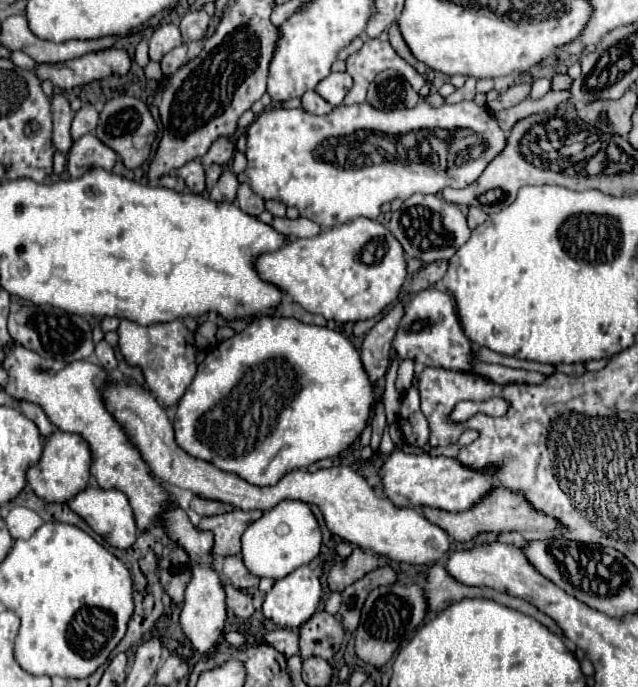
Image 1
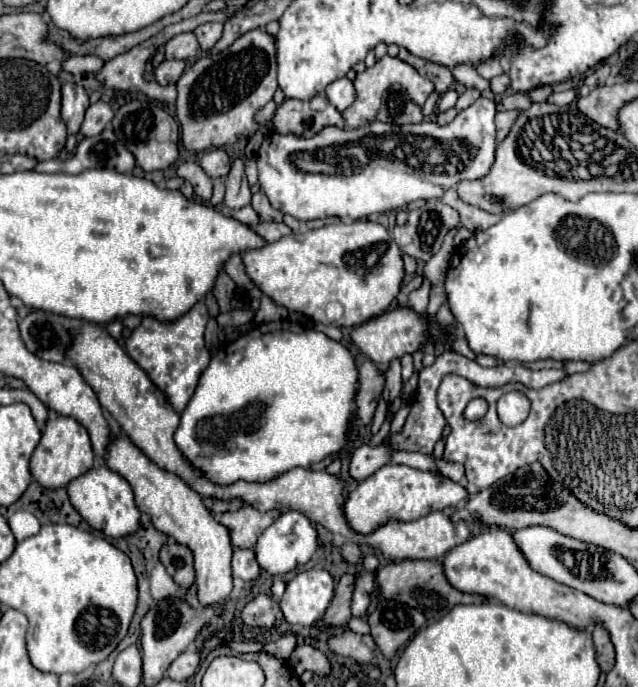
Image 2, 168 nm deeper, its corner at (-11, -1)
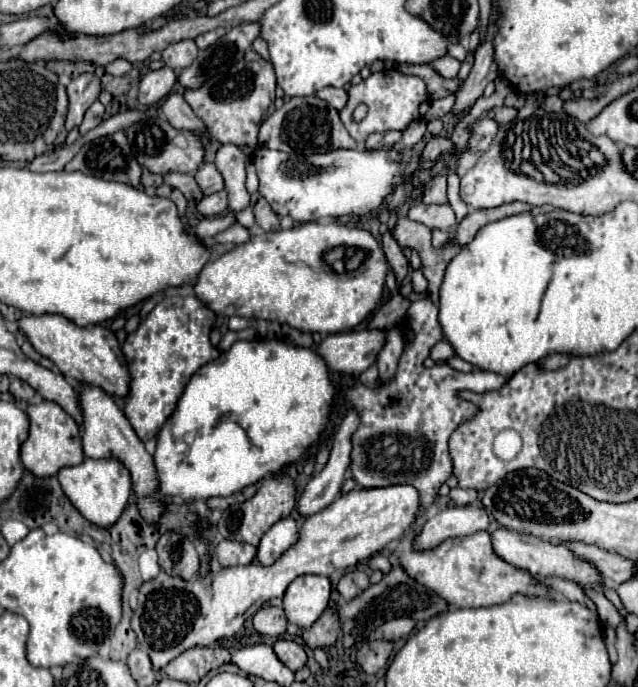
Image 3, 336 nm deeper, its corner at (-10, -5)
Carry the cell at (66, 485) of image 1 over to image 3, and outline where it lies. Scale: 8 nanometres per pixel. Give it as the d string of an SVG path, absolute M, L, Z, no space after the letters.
M41 401L39 405L29 405L27 415L31 429L27 441L21 445L21 461L33 475L39 475L41 479L55 477L63 467L75 467L85 459L79 427L57 403Z

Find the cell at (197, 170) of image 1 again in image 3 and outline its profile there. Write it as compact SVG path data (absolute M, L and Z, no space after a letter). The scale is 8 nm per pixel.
M167 173L163 177L163 181L167 185L171 185L171 187L179 189L187 197L187 201L199 203L203 199L203 191L199 189L199 185L197 185L197 181L195 181L195 177L191 173Z

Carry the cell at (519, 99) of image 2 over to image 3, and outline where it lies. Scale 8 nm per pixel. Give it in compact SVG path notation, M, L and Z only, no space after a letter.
M493 107L491 111L489 111L489 115L499 123L499 125L505 125L505 123L509 123L509 121L513 121L515 117L517 117L517 109L513 109L513 107Z

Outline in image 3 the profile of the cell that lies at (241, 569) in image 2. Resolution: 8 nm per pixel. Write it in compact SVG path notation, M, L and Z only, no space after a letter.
M223 539L217 545L217 561L221 567L235 567L235 565L245 565L245 563L249 565L253 563L255 555L257 555L257 549L253 545L247 545L247 551L243 543L227 541L227 539Z

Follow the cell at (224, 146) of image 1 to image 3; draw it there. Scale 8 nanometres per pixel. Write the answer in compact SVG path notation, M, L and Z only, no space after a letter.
M203 163L199 171L195 171L195 179L203 191L203 195L211 195L223 189L223 177L215 163Z

